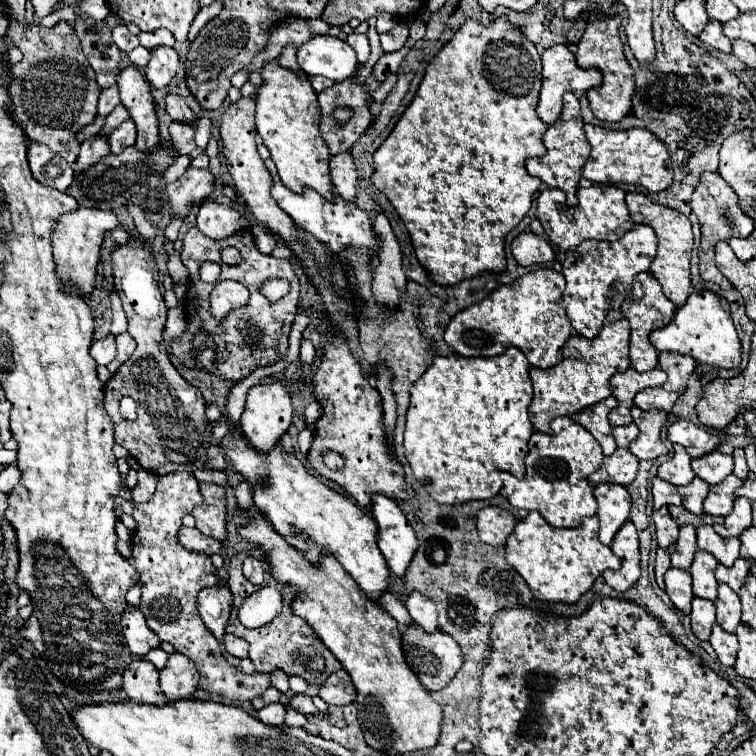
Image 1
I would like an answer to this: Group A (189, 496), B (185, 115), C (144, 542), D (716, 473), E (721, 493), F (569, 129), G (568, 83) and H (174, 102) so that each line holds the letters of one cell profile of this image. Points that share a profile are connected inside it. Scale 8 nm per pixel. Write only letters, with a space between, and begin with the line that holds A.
A C
B H
D
E
F
G

